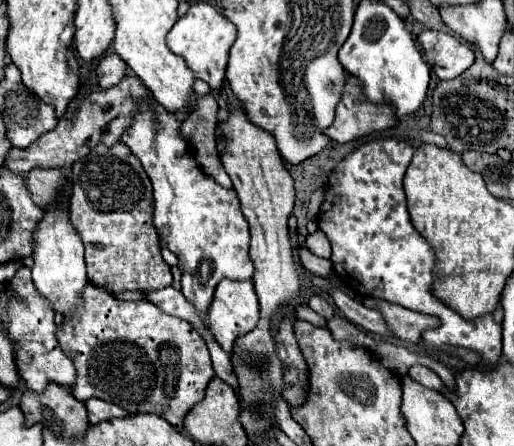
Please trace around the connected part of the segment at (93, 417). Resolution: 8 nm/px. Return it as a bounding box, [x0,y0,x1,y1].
[86,398,128,424]

